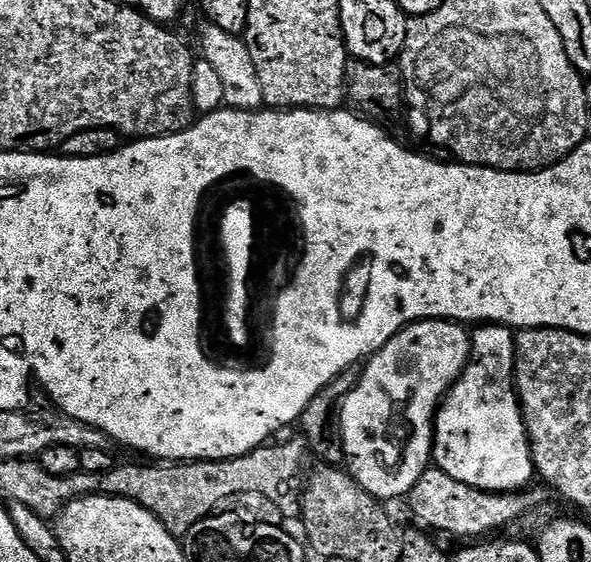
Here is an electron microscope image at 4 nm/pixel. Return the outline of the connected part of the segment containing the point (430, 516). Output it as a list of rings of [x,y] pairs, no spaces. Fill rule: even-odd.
[[[432,465],[421,473],[414,489],[406,496],[406,503],[412,506],[412,515],[425,528],[433,532],[445,531],[448,535],[461,535],[464,541],[477,537],[488,537],[491,531],[503,532],[511,523],[518,521],[526,512],[549,502],[548,491],[544,487],[533,486],[519,493],[515,491],[483,491],[474,489],[462,481],[454,481],[450,473]]]

